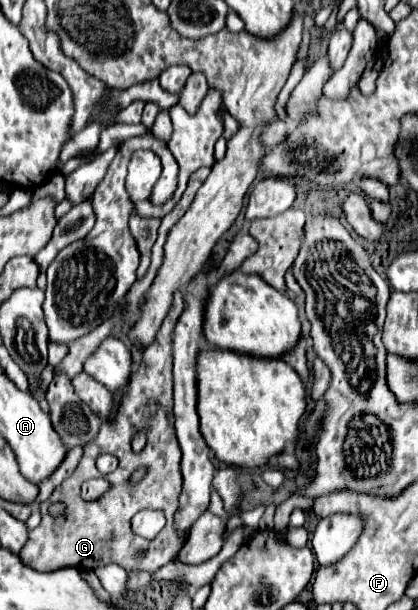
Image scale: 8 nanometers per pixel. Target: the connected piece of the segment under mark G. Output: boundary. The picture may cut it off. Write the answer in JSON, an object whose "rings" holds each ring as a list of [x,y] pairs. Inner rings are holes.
{"rings":[[[176,290],[170,312],[166,314],[154,342],[144,352],[144,362],[134,370],[128,382],[116,420],[102,426],[98,438],[90,442],[90,446],[86,446],[78,470],[68,480],[64,480],[62,486],[56,488],[46,502],[40,502],[42,522],[38,528],[30,532],[30,538],[20,552],[22,562],[32,566],[34,570],[38,572],[54,572],[62,568],[94,570],[98,566],[116,562],[128,572],[152,574],[166,562],[174,560],[182,550],[184,544],[178,542],[178,534],[174,534],[174,510],[178,510],[178,494],[182,492],[182,472],[180,472],[182,452],[176,440],[174,414],[172,414],[172,330],[182,310],[184,310],[184,296],[180,290]],[[144,424],[148,424],[148,442],[140,454],[134,454],[130,448],[130,438]],[[100,454],[116,456],[120,460],[118,470],[112,474],[100,474],[94,464]],[[138,468],[146,468],[146,476],[140,482],[132,482],[130,476]],[[90,478],[108,480],[110,492],[104,492],[94,502],[82,500],[80,486]],[[52,502],[66,502],[68,516],[52,518],[48,514],[48,506]],[[144,508],[162,510],[168,520],[164,530],[152,540],[140,538],[130,530],[130,518]],[[108,546],[122,548],[126,550],[126,554],[108,554]]]}

